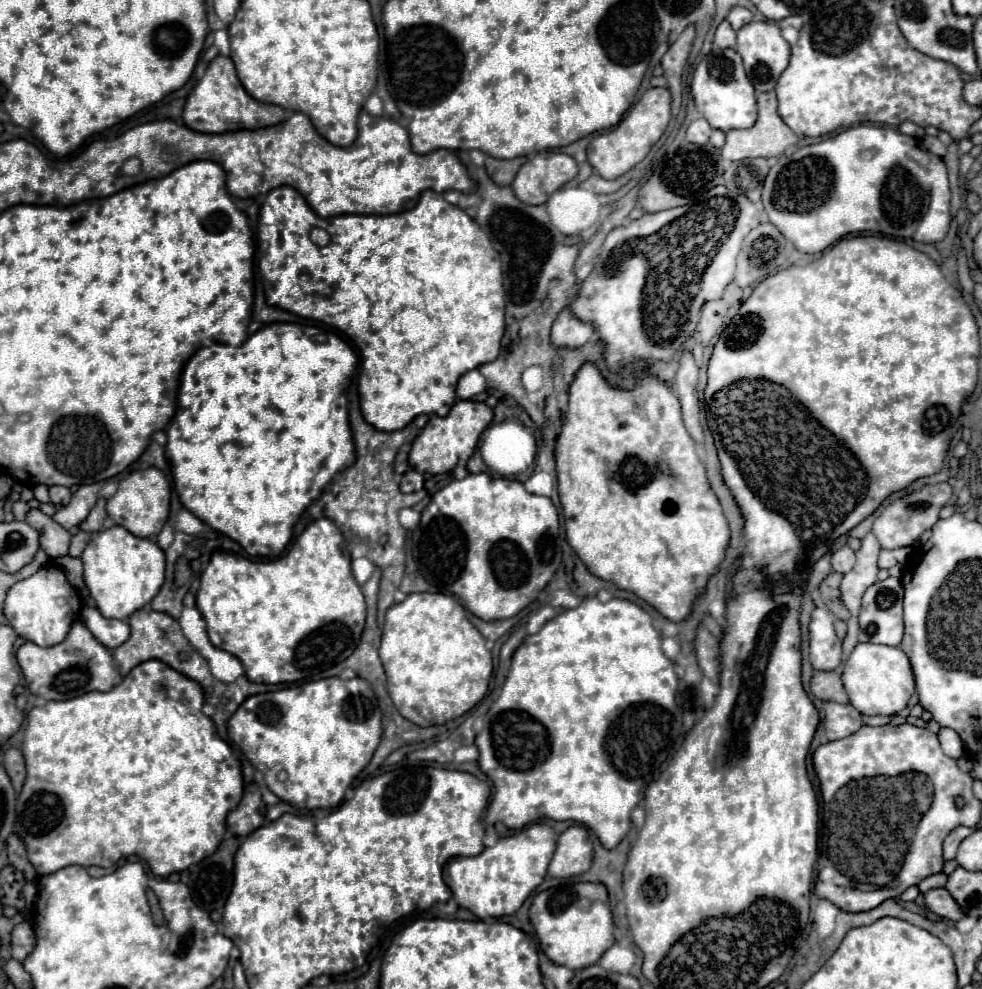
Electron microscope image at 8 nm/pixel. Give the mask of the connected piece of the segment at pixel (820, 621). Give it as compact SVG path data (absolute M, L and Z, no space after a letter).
M816 606L808 626L810 632L810 662L814 670L834 670L842 658L842 640L834 632L834 616Z

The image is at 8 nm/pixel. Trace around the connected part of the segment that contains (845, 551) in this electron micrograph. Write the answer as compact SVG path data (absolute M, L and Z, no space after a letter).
M848 544L832 550L832 558L830 558L832 570L836 570L836 572L840 572L840 574L846 574L848 570L852 570L854 562L856 562L854 550L852 550Z

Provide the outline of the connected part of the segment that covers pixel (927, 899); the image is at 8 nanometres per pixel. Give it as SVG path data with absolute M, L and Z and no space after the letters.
M934 888L928 890L924 894L924 904L928 910L932 910L934 914L938 914L940 918L948 918L952 922L958 922L960 918L964 918L960 906L956 904L956 900L946 892L946 888Z

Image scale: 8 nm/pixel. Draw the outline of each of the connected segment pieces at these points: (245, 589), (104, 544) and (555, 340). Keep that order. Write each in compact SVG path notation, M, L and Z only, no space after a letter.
M320 518L320 520L314 520L294 542L294 546L280 558L272 560L270 562L255 562L243 558L239 555L229 553L222 550L217 550L212 553L210 558L210 564L206 566L206 570L202 572L202 578L200 578L200 588L198 588L198 594L196 594L196 608L202 612L204 620L206 620L206 628L208 628L208 636L210 636L210 642L220 648L220 650L226 650L230 654L234 654L242 666L244 666L244 672L248 676L248 680L252 682L264 682L264 684L284 684L284 682L300 682L300 680L314 680L320 672L336 666L338 662L346 660L354 648L358 646L360 642L360 634L362 634L362 628L364 628L364 618L366 618L366 602L364 602L364 596L360 592L360 586L356 584L354 576L352 576L352 570L350 570L350 556L346 554L344 550L344 538L338 536L338 526L332 524L328 518Z
M122 526L96 532L88 542L84 554L84 580L98 610L106 618L126 620L130 614L146 606L164 584L164 552L150 538L138 538Z
M564 310L560 318L552 326L550 342L554 348L580 348L584 346L594 334L594 328L582 320L578 320L574 314Z

